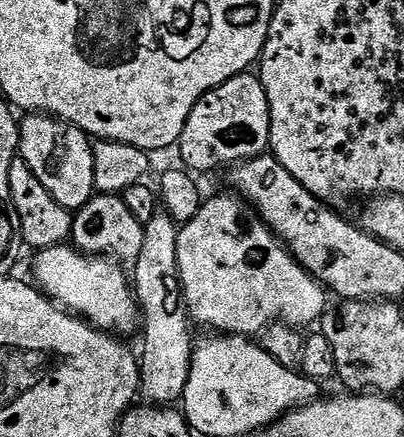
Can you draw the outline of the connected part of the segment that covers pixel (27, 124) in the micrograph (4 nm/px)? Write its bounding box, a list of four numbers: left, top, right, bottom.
[18,115,96,211]

